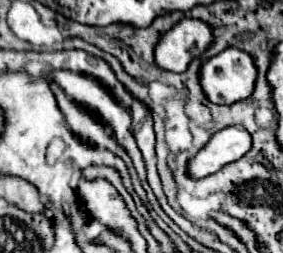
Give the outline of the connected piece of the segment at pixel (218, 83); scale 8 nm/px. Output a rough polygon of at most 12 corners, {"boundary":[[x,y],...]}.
{"boundary":[[224,49],[200,67],[200,87],[216,105],[250,97],[254,61]]}

